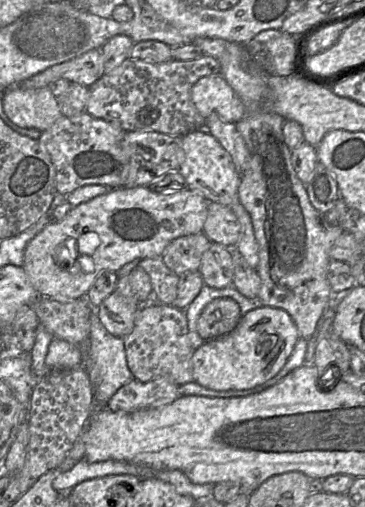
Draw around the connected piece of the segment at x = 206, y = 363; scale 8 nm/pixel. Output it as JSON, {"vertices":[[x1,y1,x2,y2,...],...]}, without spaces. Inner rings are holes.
{"vertices":[[258,306,243,315,231,333,206,341,194,350,191,360,193,382,215,391,255,388,279,373,299,339,297,326,287,312]]}

